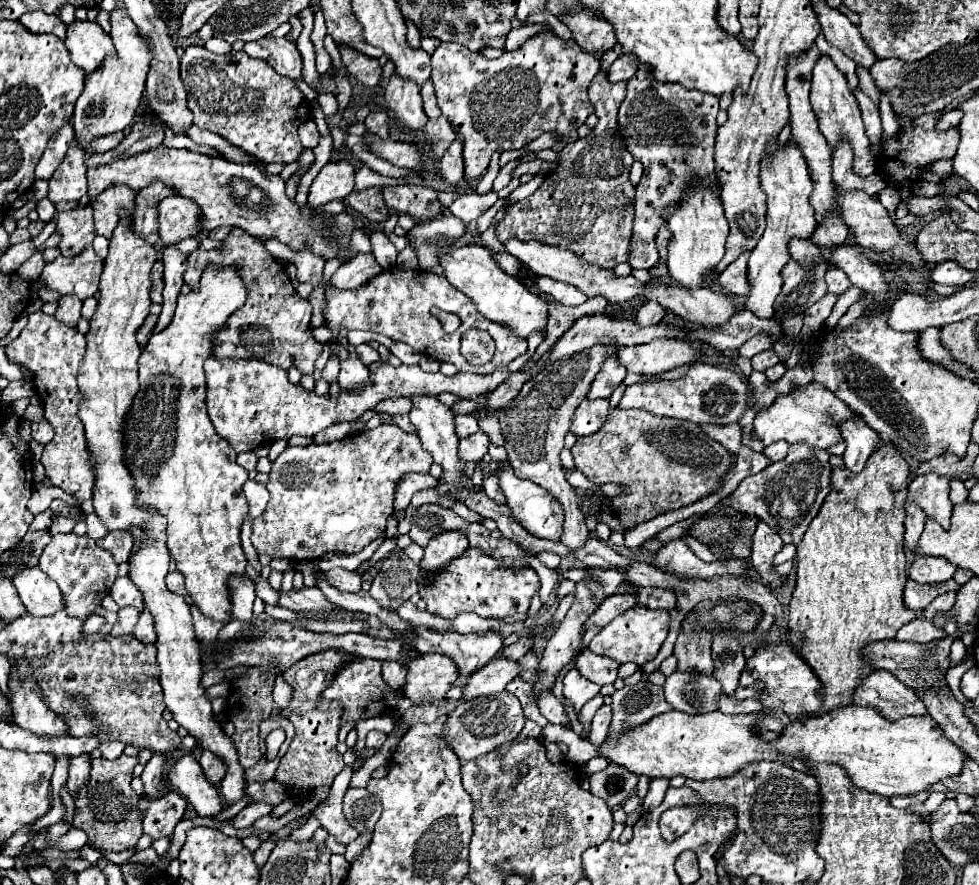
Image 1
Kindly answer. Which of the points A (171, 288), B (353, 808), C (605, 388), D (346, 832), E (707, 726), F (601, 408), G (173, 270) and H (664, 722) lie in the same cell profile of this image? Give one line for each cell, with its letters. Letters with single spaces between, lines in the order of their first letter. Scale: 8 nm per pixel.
A G
B
C
D
E H
F

